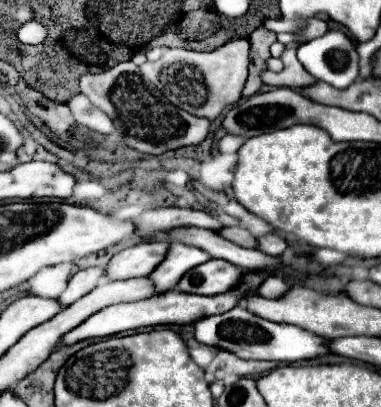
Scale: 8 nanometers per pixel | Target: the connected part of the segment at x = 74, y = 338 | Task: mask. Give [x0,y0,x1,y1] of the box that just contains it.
[60,272,266,348]

